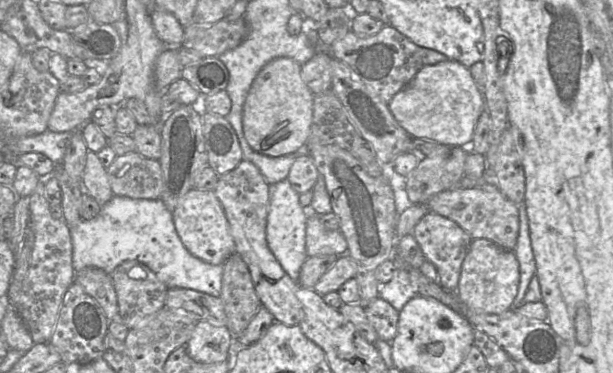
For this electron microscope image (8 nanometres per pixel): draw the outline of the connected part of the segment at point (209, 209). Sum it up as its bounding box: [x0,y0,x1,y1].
[173,188,235,265]

